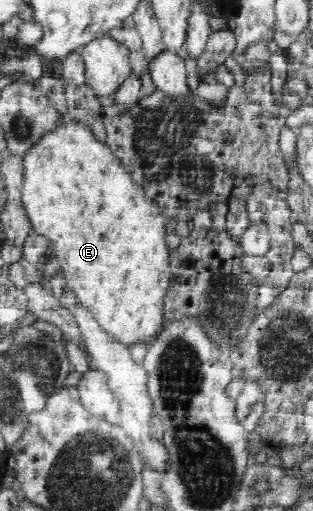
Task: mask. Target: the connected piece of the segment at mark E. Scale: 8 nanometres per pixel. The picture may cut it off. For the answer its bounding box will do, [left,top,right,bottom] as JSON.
[20,121,170,348]

